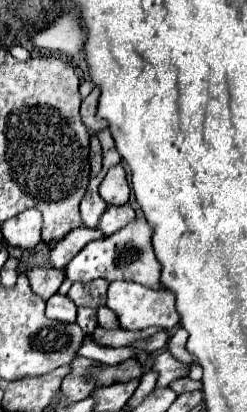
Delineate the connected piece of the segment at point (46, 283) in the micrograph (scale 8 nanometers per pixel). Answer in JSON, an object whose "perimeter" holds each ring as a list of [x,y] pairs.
{"perimeter":[[[44,267],[28,269],[26,275],[30,279],[32,291],[36,295],[40,295],[44,301],[48,301],[58,291],[58,287],[64,281],[64,271],[62,269],[54,269],[54,267],[52,269],[44,269]]]}

